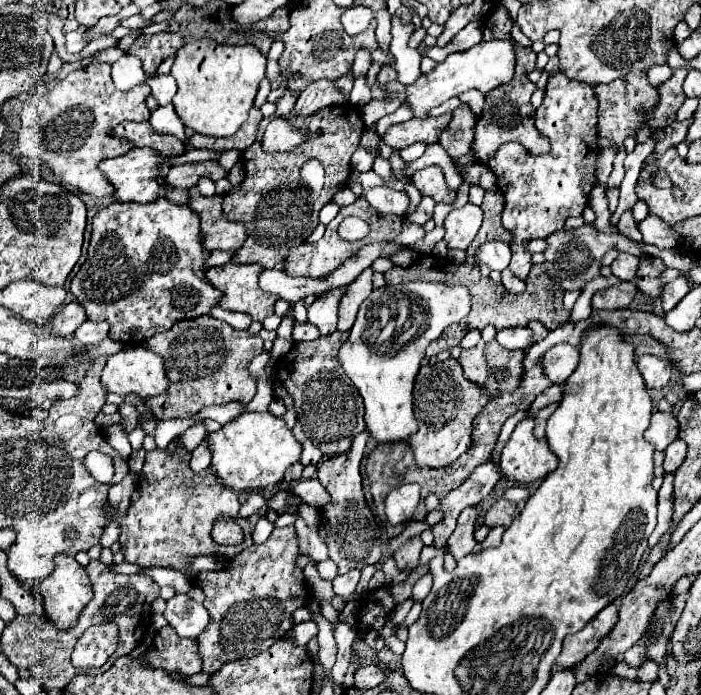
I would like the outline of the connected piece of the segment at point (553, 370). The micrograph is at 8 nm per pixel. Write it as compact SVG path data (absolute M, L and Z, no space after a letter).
M558 344L543 356L544 374L552 384L564 384L568 376L576 370L578 360L580 360L580 352L574 350L574 346Z

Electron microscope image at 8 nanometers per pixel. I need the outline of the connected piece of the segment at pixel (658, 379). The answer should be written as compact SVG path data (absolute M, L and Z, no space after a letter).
M640 356L638 358L638 370L642 374L642 378L646 380L648 388L664 388L670 380L670 372L672 372L672 364L668 360L656 358L656 356Z

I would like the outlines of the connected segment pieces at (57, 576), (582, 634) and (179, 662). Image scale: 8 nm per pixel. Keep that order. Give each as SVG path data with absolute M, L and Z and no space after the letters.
M56 556L56 570L32 589L36 594L42 594L46 616L60 630L68 630L77 624L80 610L92 600L93 591L86 570L72 556Z
M608 604L600 612L600 616L596 616L588 626L584 626L576 634L566 636L562 652L556 660L558 668L572 668L572 666L580 664L612 632L616 622L618 622L618 608L614 604Z
M164 626L154 644L148 650L148 662L152 668L192 676L202 670L202 658L198 656L198 644L190 638L180 638L170 626Z

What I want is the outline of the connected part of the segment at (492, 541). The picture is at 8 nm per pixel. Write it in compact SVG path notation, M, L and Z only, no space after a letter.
M496 526L496 528L492 528L490 530L490 534L488 534L488 538L480 544L480 548L490 548L490 546L498 546L500 542L502 542L502 534L504 534L504 530L506 528L502 528L502 526Z

